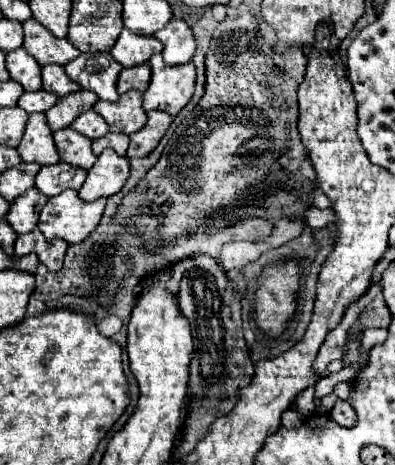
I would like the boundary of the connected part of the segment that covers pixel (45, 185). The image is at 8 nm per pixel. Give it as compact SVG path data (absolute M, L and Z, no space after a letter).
M57 162L53 166L43 166L35 178L35 188L43 192L47 198L61 194L67 188L79 190L85 182L85 170L75 168L65 162Z

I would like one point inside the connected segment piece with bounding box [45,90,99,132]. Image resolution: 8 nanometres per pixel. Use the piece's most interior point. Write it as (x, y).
(67, 108)

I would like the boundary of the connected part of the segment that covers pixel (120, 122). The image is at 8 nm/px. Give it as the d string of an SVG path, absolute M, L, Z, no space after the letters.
M129 90L119 96L117 102L103 102L99 100L93 110L105 118L111 132L133 134L145 126L147 114L141 108L143 94L137 90Z

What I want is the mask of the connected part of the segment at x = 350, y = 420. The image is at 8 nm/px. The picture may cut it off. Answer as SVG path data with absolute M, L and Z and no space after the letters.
M337 400L329 414L331 414L331 418L333 418L337 424L341 424L341 426L353 426L355 420L357 420L355 410L353 410L351 404L345 402L345 400Z

